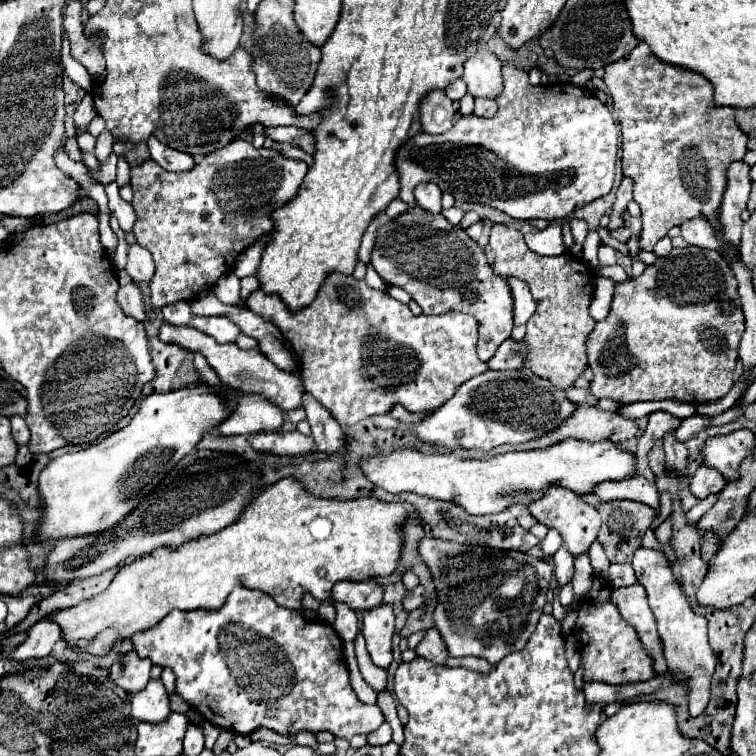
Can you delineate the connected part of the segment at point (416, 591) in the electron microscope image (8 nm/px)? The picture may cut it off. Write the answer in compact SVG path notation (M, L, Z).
M417 586L413 590L407 590L403 594L403 610L405 612L413 612L415 608L419 608L423 604L423 588Z

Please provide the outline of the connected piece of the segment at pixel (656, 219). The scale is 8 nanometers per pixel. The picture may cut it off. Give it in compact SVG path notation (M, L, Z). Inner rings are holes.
M645 42L629 56L609 64L603 80L613 98L623 134L621 168L623 174L633 180L633 200L639 204L643 216L641 250L653 250L657 240L667 236L667 232L670 238L680 236L679 224L699 218L699 214L715 222L717 204L721 204L721 194L725 192L725 170L731 162L743 160L747 152L747 138L735 124L735 110L717 108L711 102L713 88L709 80L679 66L659 62Z

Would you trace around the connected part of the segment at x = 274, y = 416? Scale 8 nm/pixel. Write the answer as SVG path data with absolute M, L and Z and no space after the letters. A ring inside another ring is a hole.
M241 394L231 414L221 422L219 434L245 436L259 432L279 432L283 426L283 412L259 394Z

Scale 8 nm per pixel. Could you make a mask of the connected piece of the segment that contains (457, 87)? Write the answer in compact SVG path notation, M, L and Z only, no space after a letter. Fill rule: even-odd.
M459 78L459 80L455 80L453 84L449 84L449 88L445 90L445 94L447 94L453 102L459 102L459 100L467 94L467 84Z

